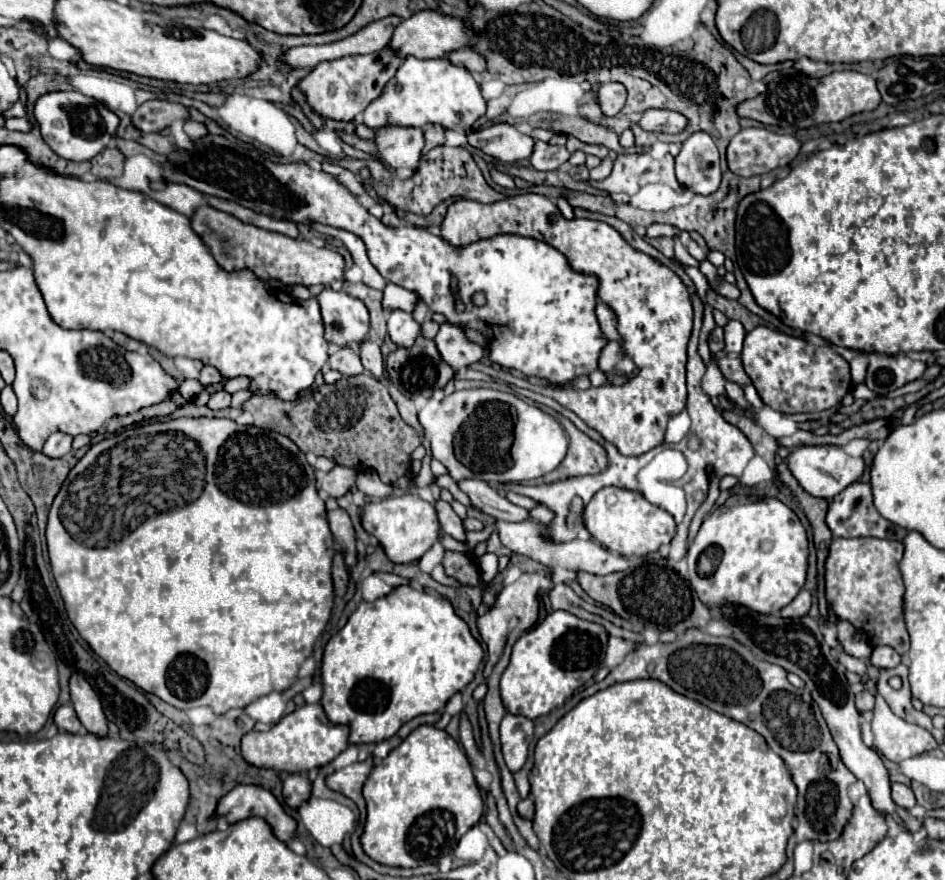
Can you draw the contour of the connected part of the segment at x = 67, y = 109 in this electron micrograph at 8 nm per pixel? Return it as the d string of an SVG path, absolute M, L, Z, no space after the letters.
M57 90L39 96L33 114L41 128L43 140L51 146L51 150L55 150L55 154L67 160L91 160L115 136L119 126L119 118L109 108L75 90L71 92Z

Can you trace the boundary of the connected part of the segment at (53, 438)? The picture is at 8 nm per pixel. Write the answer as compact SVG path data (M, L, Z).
M55 432L47 438L45 446L43 446L43 454L49 458L61 458L67 452L71 452L71 436L63 434L63 432Z

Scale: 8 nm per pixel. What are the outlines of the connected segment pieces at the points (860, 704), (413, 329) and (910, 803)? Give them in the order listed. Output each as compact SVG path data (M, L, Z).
M863 690L863 692L859 692L859 694L855 696L855 706L857 706L859 712L873 710L873 704L875 704L875 698L873 698L873 694L867 692L867 690Z
M393 310L387 316L387 334L397 346L411 346L419 336L421 326L403 310Z
M893 784L891 786L891 796L893 796L893 802L905 810L911 810L917 802L915 802L915 794L909 786L905 784Z

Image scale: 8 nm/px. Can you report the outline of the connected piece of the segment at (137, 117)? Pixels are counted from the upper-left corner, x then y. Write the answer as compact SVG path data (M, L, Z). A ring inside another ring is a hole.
M151 100L141 104L131 116L131 126L141 132L161 132L177 118L187 118L187 108L163 100Z

